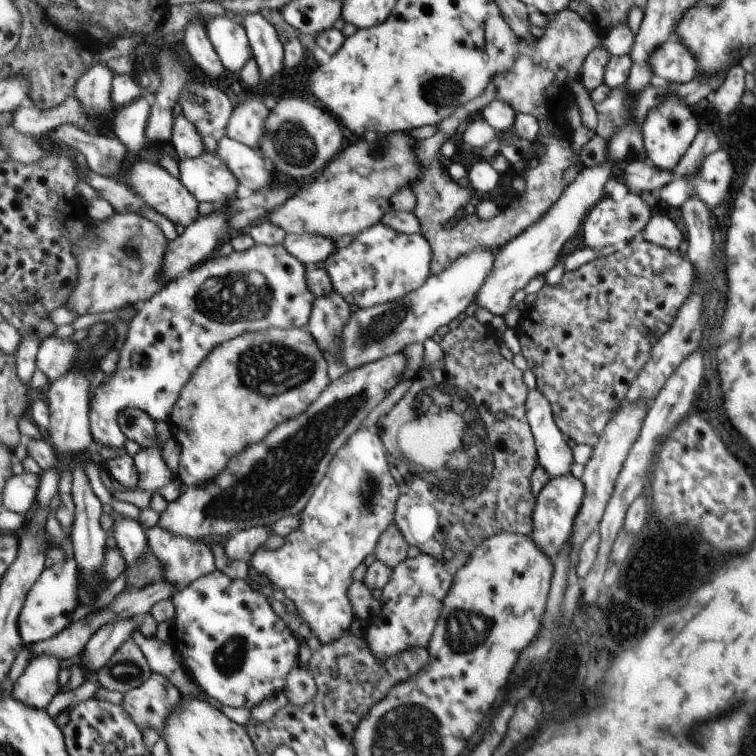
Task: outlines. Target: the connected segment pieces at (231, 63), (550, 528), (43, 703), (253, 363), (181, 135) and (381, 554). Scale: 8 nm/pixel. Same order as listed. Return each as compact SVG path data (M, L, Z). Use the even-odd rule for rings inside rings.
M227 14L216 17L207 25L210 38L234 77L255 58L255 50L244 22Z
M572 474L551 478L539 492L534 510L533 531L530 536L546 556L554 559L564 546L567 546L574 531L575 519L578 518L578 510L582 510L580 504L583 504L585 494L586 486L583 481Z
M42 655L34 658L16 681L16 698L34 708L46 710L61 692L60 672L62 672L60 657Z
M300 327L248 332L216 347L184 387L169 422L182 448L178 477L188 487L201 487L215 481L236 454L246 452L252 444L264 442L280 424L288 422L288 414L294 418L308 412L308 407L330 386L326 368L327 360L320 346L308 329Z
M183 113L175 122L172 145L181 159L200 158L209 152L200 129Z
M393 522L380 535L373 559L378 559L393 569L408 556L409 545L406 535Z

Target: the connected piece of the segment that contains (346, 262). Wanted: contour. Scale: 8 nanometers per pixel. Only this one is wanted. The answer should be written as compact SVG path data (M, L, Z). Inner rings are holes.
M382 221L362 231L343 248L337 248L325 261L335 292L348 304L360 309L391 303L419 289L432 275L432 244L422 234L396 232Z

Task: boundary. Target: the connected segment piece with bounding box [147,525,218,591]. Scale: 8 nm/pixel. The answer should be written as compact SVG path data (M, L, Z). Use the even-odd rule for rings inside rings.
M156 525L147 532L151 551L163 562L165 580L172 583L178 591L186 590L193 582L218 568L210 542L178 536L160 525Z

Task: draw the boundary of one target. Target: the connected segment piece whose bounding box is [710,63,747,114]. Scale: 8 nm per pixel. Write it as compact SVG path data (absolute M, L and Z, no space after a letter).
M740 63L729 68L724 82L710 97L711 103L718 112L730 114L730 112L734 112L738 108L740 99L745 92L744 76L746 76L746 73Z

